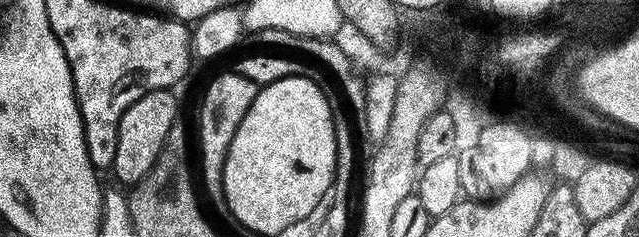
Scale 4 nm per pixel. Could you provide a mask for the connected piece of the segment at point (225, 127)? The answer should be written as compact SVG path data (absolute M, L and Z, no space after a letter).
M236 70L221 72L205 88L201 96L201 109L197 112L197 144L201 147L201 180L205 183L205 192L218 206L225 203L223 190L223 166L227 162L227 150L231 150L231 138L239 130L239 122L247 118L251 102L255 102L259 85L251 82Z

